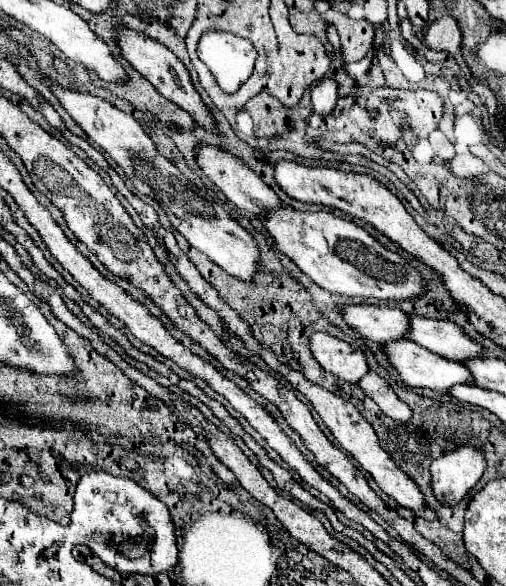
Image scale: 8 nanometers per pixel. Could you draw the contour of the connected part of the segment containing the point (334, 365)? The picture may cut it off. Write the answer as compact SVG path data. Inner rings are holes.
M328 333L310 335L310 353L328 373L348 383L358 383L358 379L368 373L364 353L354 345L340 341Z

